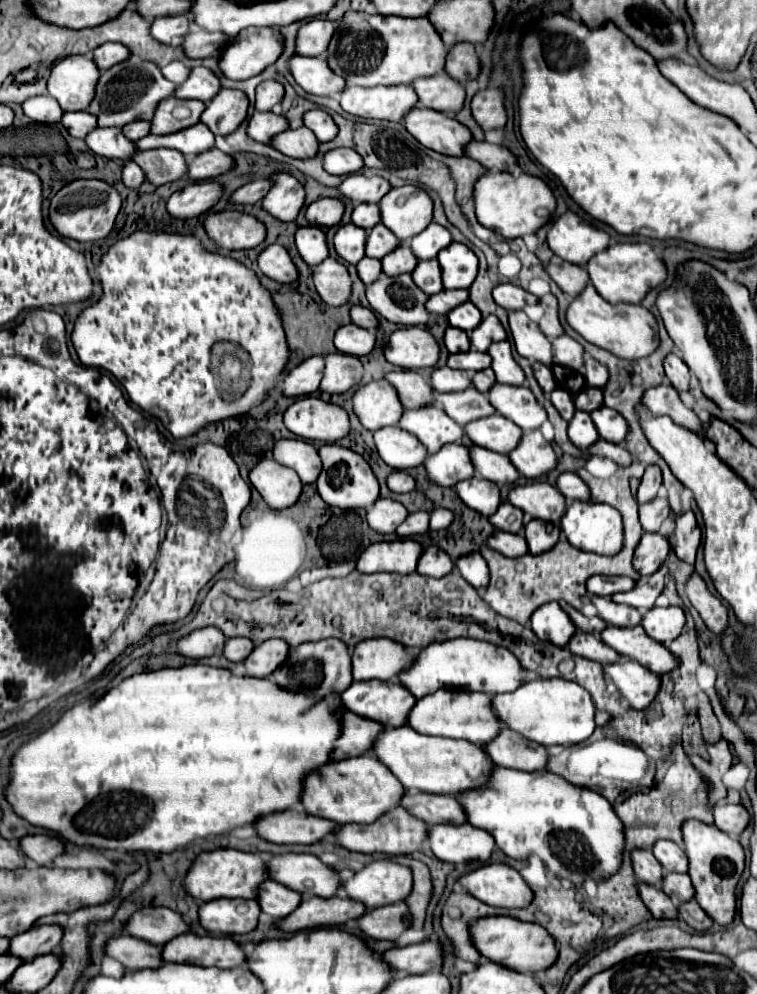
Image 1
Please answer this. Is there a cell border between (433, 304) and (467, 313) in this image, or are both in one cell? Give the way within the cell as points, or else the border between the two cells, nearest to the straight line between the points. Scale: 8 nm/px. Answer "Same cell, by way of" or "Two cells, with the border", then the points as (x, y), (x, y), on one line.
Two cells, with the border (447, 315), (450, 311), (452, 311), (452, 309), (455, 309), (456, 307), (458, 307), (458, 305), (461, 305), (462, 303), (465, 303), (469, 300)

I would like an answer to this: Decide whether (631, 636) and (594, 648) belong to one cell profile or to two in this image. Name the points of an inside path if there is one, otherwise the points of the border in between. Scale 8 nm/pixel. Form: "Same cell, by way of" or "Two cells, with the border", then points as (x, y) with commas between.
Two cells, with the border (598, 633), (599, 638), (602, 638), (602, 641), (608, 647), (614, 649), (622, 659)

